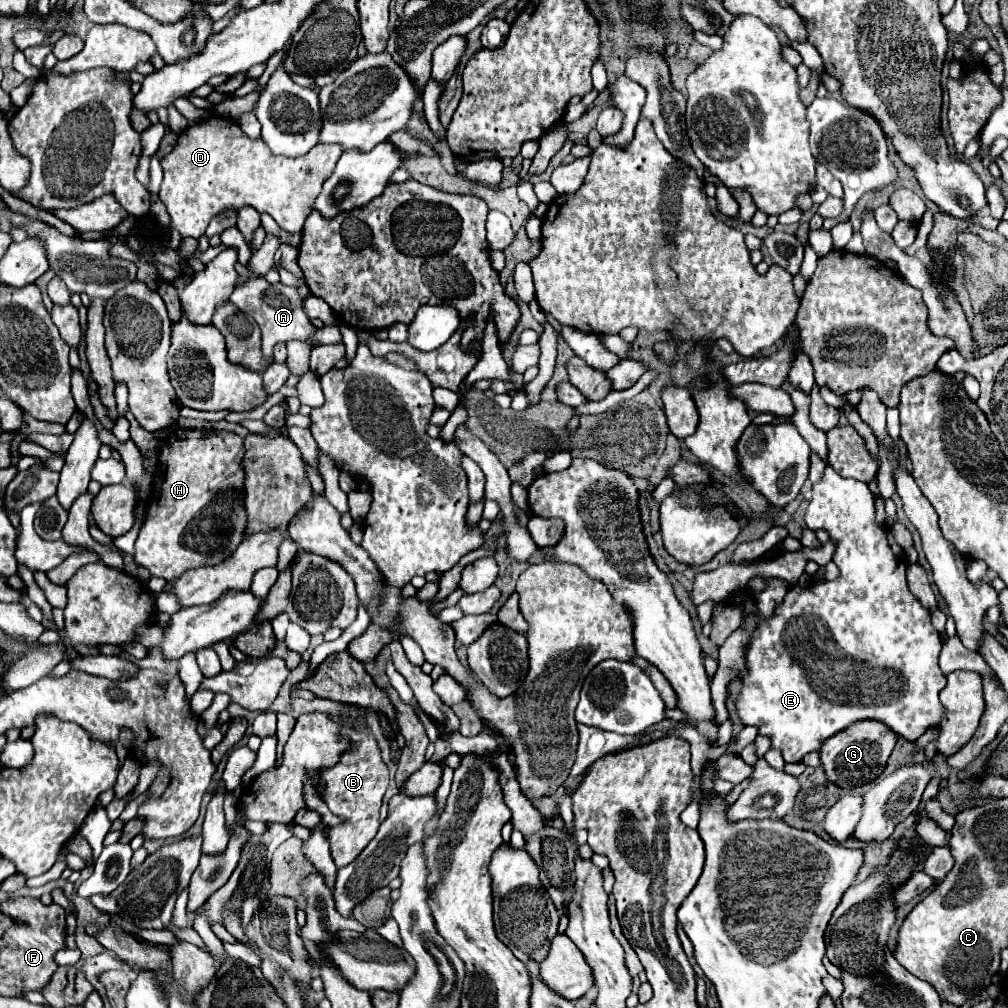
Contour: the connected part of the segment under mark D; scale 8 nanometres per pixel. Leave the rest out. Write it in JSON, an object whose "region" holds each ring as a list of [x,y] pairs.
{"region":[[[208,117],[198,123],[192,123],[184,133],[180,133],[174,149],[162,157],[164,181],[160,189],[160,201],[166,205],[170,215],[170,229],[178,231],[182,237],[202,237],[210,219],[224,209],[240,211],[244,205],[254,207],[258,213],[268,213],[284,231],[302,233],[304,221],[308,219],[308,207],[312,207],[312,199],[320,193],[324,179],[336,167],[336,159],[340,159],[342,151],[336,145],[318,143],[304,157],[290,159],[282,155],[274,155],[268,151],[268,145],[262,139],[250,139],[236,121],[224,117]]]}

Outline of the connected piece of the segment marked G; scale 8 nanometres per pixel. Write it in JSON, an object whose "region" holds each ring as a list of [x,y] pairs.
{"region":[[[874,721],[854,723],[850,729],[840,731],[840,735],[826,739],[824,747],[820,749],[820,759],[828,781],[844,789],[872,783],[884,771],[886,761],[896,745],[896,739],[898,735],[892,735],[892,731],[884,727],[884,723],[874,723]]]}

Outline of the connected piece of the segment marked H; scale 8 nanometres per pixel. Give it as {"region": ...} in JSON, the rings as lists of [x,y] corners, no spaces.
{"region":[[[174,429],[162,443],[158,453],[158,473],[154,473],[152,495],[146,505],[146,519],[138,533],[134,547],[134,561],[150,571],[152,577],[176,579],[192,567],[216,565],[228,559],[244,541],[246,511],[244,511],[244,471],[240,459],[244,457],[244,439],[218,431],[200,437],[200,431]]]}

